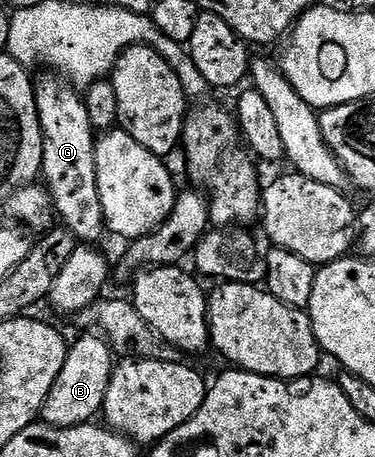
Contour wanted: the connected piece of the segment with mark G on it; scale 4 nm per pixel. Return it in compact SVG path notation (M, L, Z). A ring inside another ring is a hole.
M49 81L46 85L38 84L36 86L35 92L37 95L37 114L39 115L39 123L41 124L41 134L43 135L43 163L41 164L42 174L47 178L49 176L49 181L53 184L53 189L51 188L52 196L55 198L55 209L61 212L61 217L63 220L64 228L72 230L77 236L78 242L81 243L97 243L97 240L101 237L101 229L106 228L106 223L104 216L101 212L101 196L99 195L99 187L96 183L96 144L95 144L95 132L91 125L90 119L88 119L87 107L83 100L82 94L78 92L76 88L70 87L68 84L60 83L61 85L56 85L55 82Z

